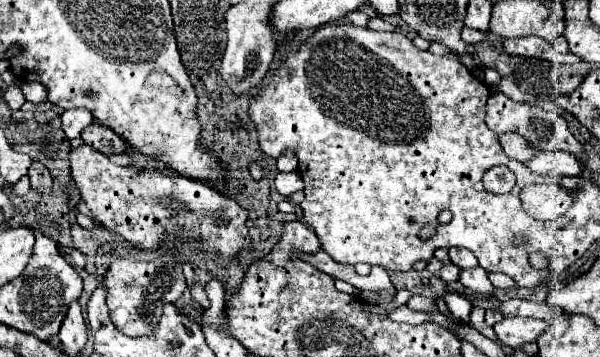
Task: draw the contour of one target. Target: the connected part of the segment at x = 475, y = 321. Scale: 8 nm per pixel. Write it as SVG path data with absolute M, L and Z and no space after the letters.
M475 306L473 310L471 310L471 316L469 316L469 322L471 322L471 326L475 328L475 330L479 330L483 336L487 336L487 338L491 338L491 340L495 340L495 334L487 334L487 324L485 324L485 310L483 308L479 308L479 306Z

